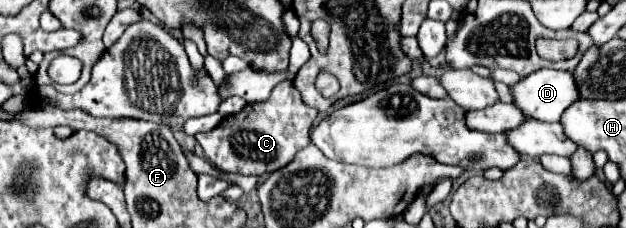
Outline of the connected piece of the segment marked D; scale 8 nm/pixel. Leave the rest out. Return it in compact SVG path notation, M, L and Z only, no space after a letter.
M541 68L523 78L513 88L515 104L529 118L543 122L559 122L561 114L579 100L579 88L573 72Z

